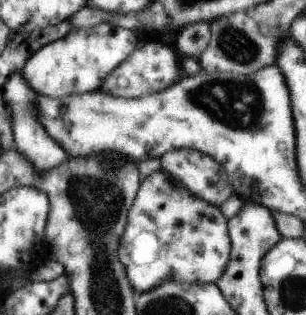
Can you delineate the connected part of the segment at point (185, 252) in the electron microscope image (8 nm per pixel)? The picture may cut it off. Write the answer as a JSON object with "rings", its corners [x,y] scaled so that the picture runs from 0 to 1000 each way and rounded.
{"rings":[[[539,546],[487,552],[458,590],[386,794],[441,930],[493,921],[559,883],[585,895],[703,895],[735,863],[755,787],[742,692],[719,660],[644,629],[585,581],[552,578]]]}

